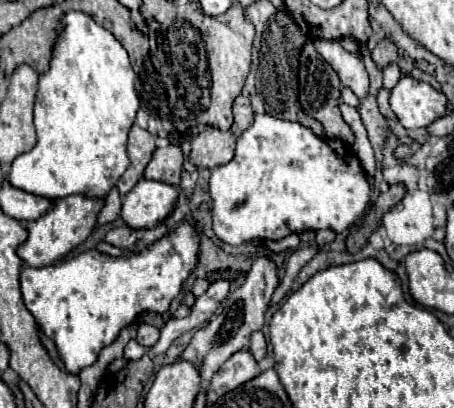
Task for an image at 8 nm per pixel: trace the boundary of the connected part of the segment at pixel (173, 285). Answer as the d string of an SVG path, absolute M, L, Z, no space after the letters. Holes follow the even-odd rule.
M182 224L154 244L154 254L144 250L140 254L114 258L94 248L54 266L24 266L20 272L22 296L38 326L56 342L66 370L78 374L82 368L92 366L100 350L112 344L118 332L134 322L138 314L144 310L164 314L168 310L182 282L196 266L198 248L198 232L194 232L192 224ZM186 256L190 256L190 260L186 260Z

